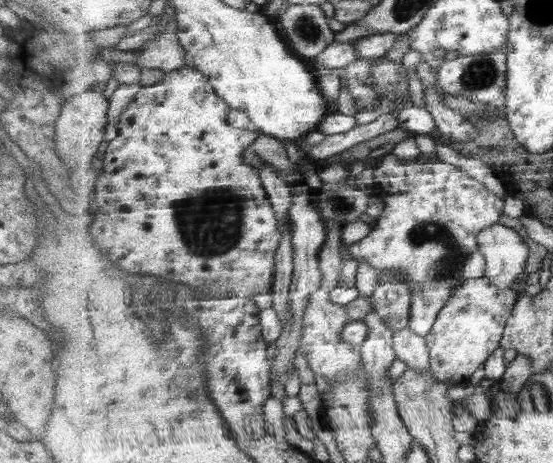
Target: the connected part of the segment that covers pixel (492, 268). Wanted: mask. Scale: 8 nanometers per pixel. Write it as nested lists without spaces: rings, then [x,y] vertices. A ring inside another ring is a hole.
[[[500,224],[485,229],[477,237],[486,259],[486,277],[498,289],[511,289],[519,275],[525,273],[531,253],[529,245],[515,229]]]

